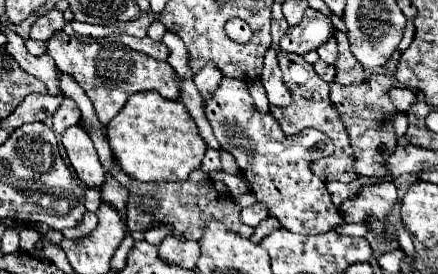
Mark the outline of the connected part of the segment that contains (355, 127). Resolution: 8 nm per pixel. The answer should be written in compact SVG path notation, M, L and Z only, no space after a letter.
M376 74L360 86L336 86L330 84L330 100L336 106L340 120L350 136L350 144L354 148L354 170L358 176L374 176L384 174L384 160L396 150L396 134L392 128L392 104L388 92L392 88L392 78L384 74Z

